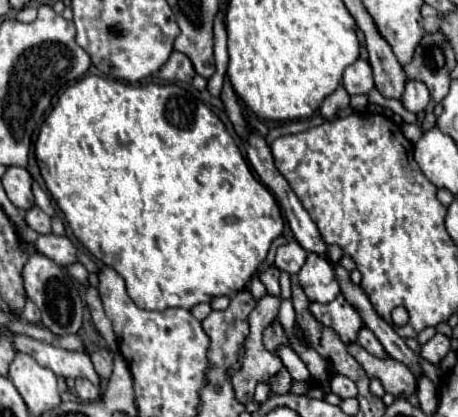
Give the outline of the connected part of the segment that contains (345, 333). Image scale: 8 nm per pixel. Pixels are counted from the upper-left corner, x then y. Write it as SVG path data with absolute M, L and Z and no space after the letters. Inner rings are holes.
M339 294L329 304L311 302L307 310L317 322L321 322L323 326L331 326L345 344L357 342L359 330L365 326L361 314L355 310L355 306L351 306L351 302L347 302L347 298L343 298L343 294Z

